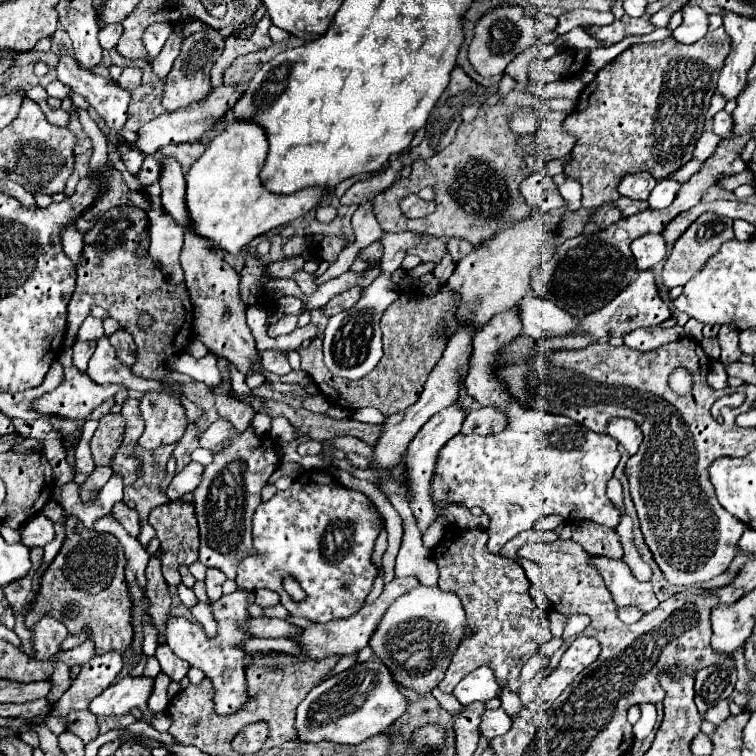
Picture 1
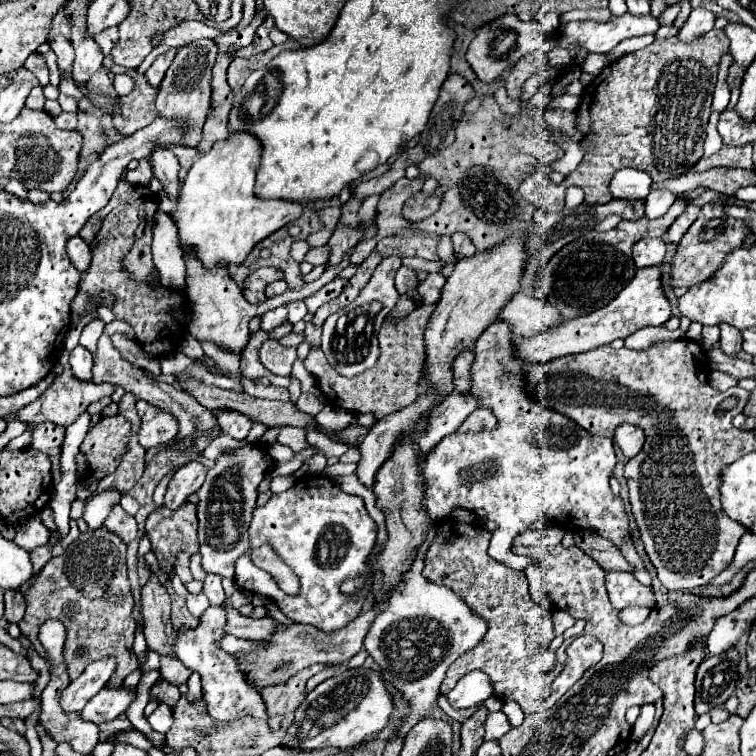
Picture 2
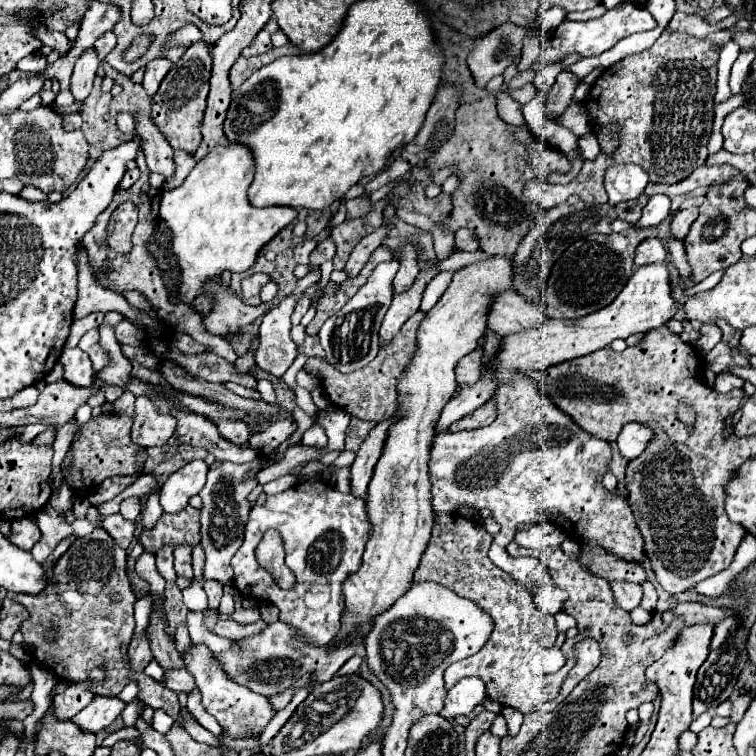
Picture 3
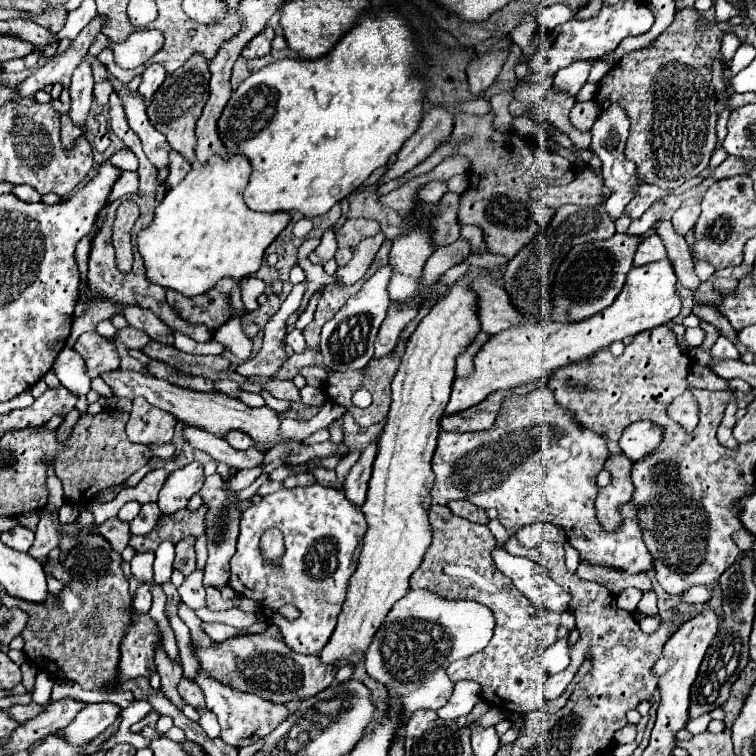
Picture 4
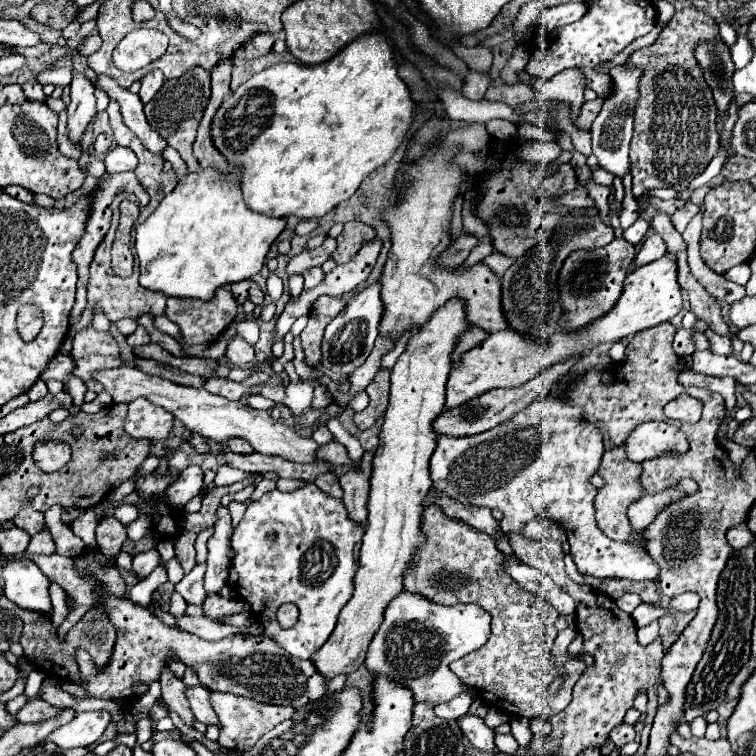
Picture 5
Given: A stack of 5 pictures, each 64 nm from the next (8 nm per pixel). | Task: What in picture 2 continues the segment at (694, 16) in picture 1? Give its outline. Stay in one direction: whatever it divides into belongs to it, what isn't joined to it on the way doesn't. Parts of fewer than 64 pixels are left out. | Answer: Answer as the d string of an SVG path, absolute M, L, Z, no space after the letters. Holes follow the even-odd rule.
M696 8L690 12L684 28L680 30L680 38L682 40L694 40L694 38L700 38L704 36L706 32L710 32L714 28L714 22L716 22L716 14L712 14L710 10L706 8Z

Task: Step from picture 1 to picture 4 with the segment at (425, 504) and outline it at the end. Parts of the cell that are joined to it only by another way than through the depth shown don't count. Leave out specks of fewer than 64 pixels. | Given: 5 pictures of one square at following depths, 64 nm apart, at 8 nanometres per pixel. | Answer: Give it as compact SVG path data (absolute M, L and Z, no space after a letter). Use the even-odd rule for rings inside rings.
M664 258L660 262L632 268L614 304L588 320L582 320L576 324L526 322L522 326L508 328L496 336L490 336L490 340L474 356L474 372L464 378L458 378L458 376L454 378L450 402L444 414L456 414L460 410L466 410L500 388L516 388L516 386L534 382L542 378L544 374L554 372L562 366L586 360L588 356L592 356L600 348L610 346L616 340L624 340L626 336L636 336L644 330L650 330L674 320L682 308L680 296L676 292L676 282L678 280L676 280L674 268L670 260Z

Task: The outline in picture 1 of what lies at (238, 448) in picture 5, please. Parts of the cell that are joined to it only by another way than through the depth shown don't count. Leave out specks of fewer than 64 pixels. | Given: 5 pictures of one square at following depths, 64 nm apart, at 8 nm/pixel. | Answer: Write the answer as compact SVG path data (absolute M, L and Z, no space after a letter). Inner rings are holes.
M222 358L222 360L218 362L218 368L220 368L222 376L224 376L224 384L212 388L214 400L216 400L216 410L218 410L218 416L220 416L220 418L224 418L224 420L228 420L228 422L232 424L232 428L236 428L238 432L244 432L244 430L250 426L250 422L252 422L252 418L254 418L254 412L252 412L252 408L250 408L248 404L236 400L236 398L230 394L232 386L230 386L230 378L228 378L226 366L228 366L228 360Z

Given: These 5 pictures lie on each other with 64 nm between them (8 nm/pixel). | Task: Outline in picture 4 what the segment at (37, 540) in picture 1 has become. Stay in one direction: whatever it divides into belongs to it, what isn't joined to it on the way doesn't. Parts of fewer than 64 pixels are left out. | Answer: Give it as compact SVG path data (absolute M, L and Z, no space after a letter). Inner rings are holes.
M14 526L12 530L4 532L2 534L2 542L12 548L12 550L18 550L18 552L28 552L28 548L32 546L34 542L34 532L24 528L24 526Z

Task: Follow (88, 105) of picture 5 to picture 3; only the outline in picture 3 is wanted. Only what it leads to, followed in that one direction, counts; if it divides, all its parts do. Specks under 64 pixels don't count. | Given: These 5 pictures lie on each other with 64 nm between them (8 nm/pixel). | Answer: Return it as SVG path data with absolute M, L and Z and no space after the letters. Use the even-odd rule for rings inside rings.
M92 48L86 50L76 60L74 74L72 74L72 84L70 84L70 92L72 92L76 102L86 102L86 98L88 98L88 94L92 90L96 68L98 68L98 56L96 56L96 52Z

